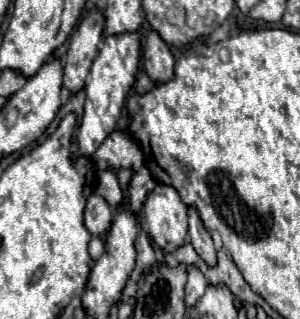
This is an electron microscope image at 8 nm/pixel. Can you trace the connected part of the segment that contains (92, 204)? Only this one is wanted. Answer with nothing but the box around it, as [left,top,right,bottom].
[85,195,113,237]

